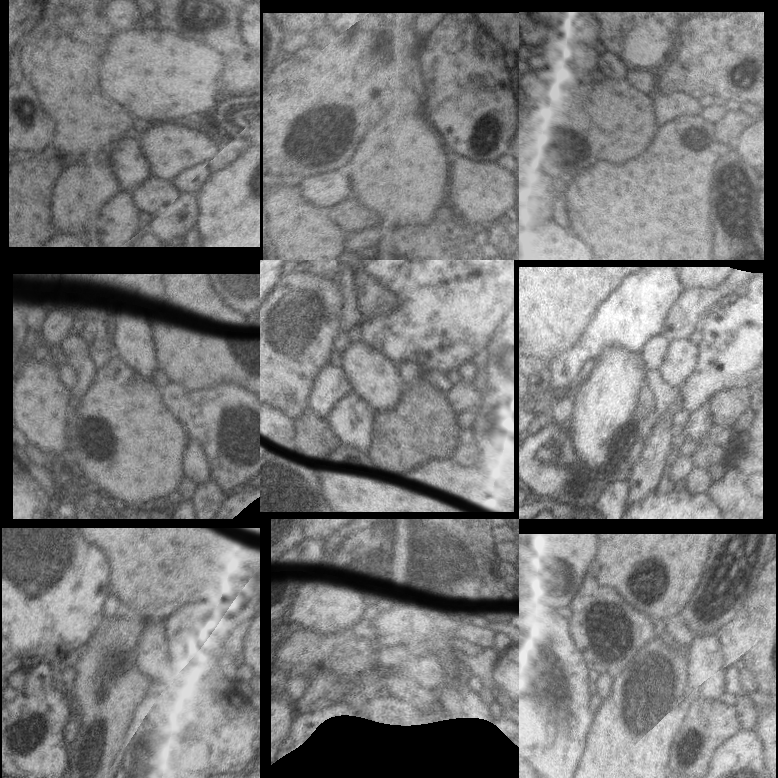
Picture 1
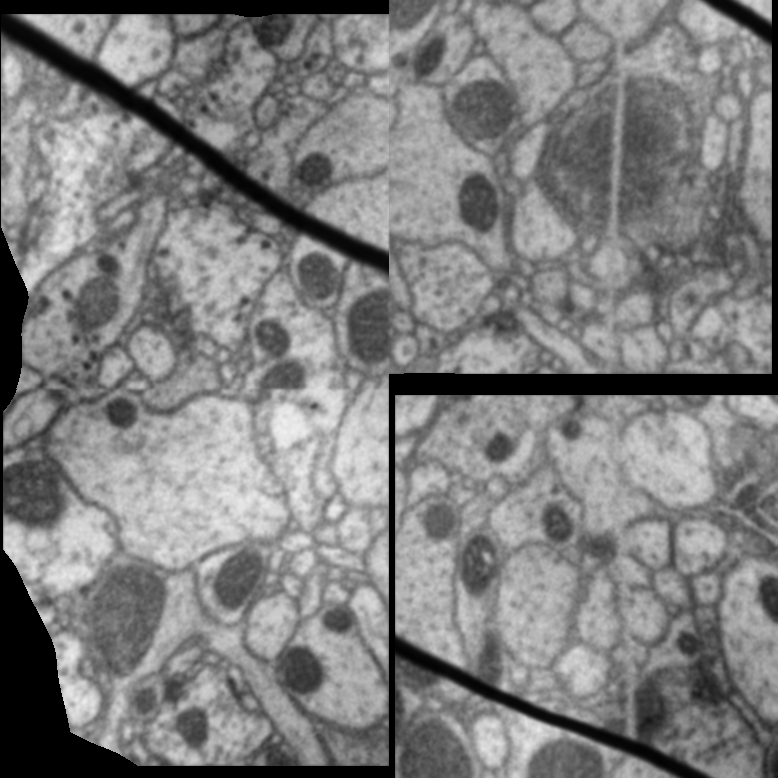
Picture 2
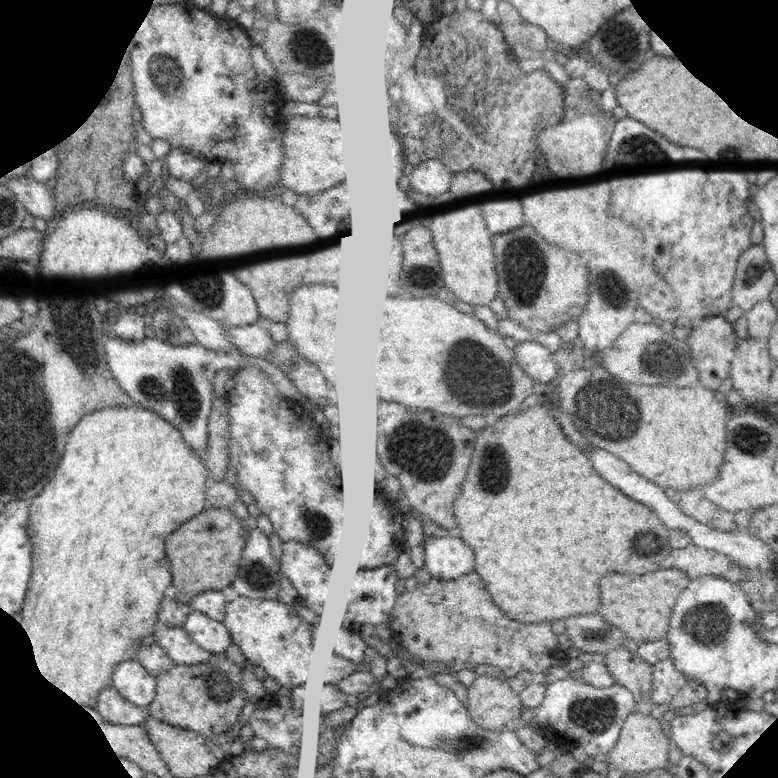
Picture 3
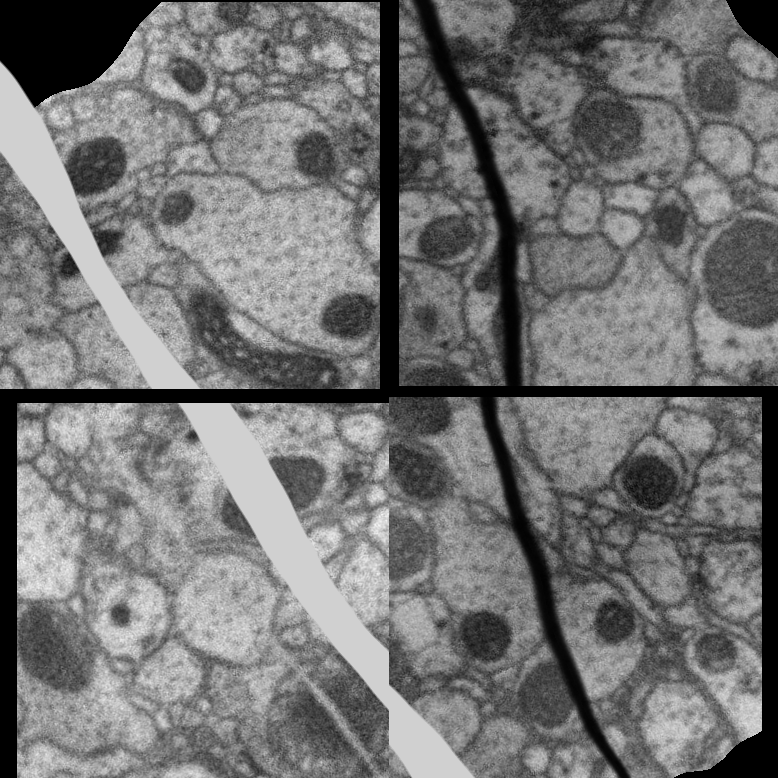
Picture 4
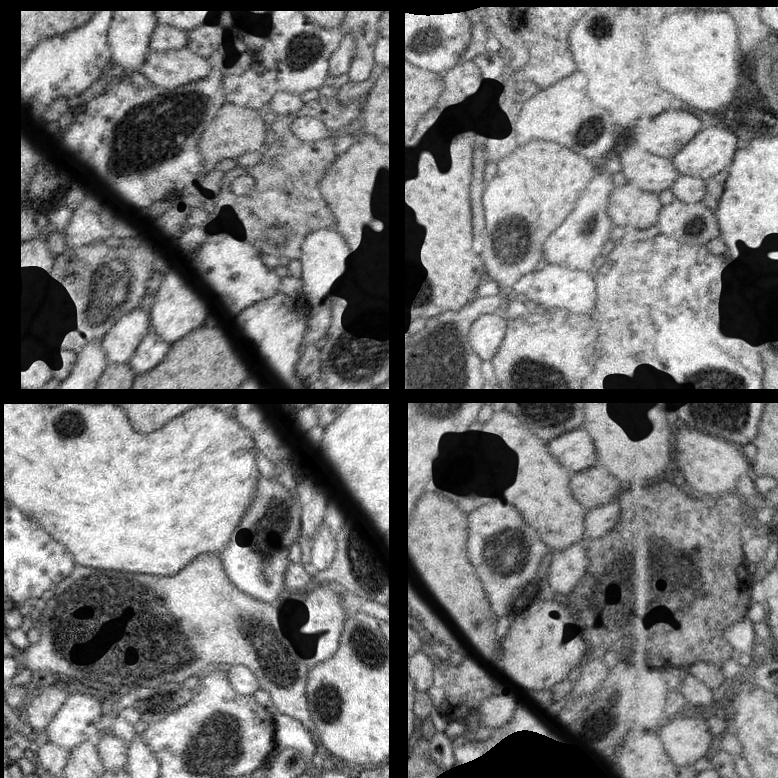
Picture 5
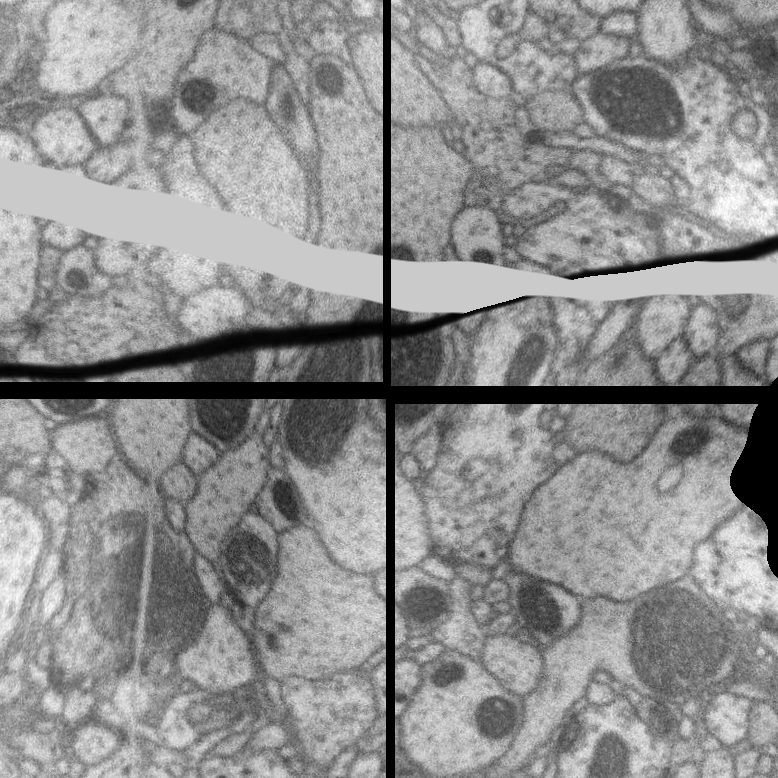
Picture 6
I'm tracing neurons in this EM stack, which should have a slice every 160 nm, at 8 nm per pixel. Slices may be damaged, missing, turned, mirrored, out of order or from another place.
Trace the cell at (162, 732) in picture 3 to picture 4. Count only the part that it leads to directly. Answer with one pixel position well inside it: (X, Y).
(718, 93)

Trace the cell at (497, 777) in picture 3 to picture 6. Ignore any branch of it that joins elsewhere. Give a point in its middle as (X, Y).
(597, 53)

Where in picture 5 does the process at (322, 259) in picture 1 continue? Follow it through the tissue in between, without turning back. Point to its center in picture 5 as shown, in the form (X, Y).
(525, 473)

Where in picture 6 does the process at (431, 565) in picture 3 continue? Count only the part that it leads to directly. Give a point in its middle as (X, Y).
(474, 236)

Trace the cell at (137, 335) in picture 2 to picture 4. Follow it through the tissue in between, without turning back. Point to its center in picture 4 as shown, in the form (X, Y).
(578, 216)

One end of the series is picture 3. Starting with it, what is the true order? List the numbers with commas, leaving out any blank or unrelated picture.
3, 5, 6, 2, 1, 4

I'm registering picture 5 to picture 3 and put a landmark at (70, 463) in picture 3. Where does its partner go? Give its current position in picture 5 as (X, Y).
(124, 557)

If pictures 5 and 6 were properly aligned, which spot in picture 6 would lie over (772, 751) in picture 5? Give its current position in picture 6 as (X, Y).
(3, 754)

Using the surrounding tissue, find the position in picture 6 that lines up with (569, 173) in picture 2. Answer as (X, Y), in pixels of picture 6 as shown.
(182, 615)

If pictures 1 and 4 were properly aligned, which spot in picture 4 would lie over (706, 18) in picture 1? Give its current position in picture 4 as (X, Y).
(102, 98)

